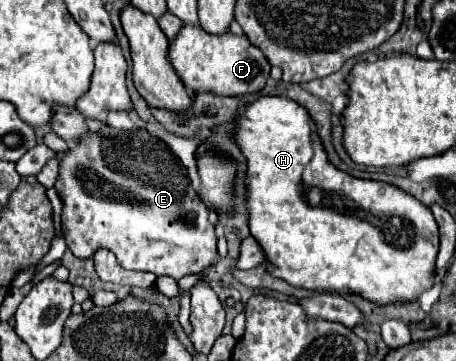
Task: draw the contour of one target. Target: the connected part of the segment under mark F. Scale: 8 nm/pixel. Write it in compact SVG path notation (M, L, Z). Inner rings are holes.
M183 25L171 39L169 61L189 91L211 91L217 95L245 95L257 93L265 85L271 69L267 57L245 35L209 35L199 25Z

